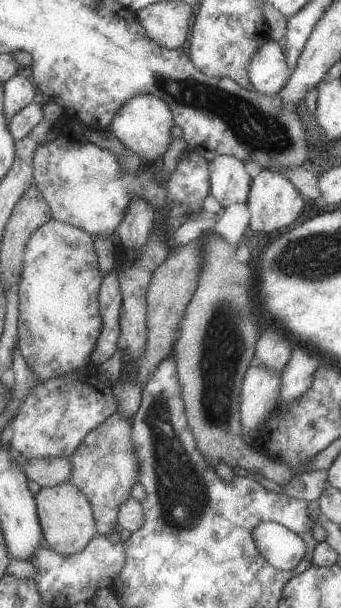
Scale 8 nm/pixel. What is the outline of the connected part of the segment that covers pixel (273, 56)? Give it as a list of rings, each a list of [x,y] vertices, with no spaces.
[[[270,40],[255,53],[249,65],[249,77],[255,90],[263,94],[279,94],[286,88],[292,71],[285,57],[284,47]]]

